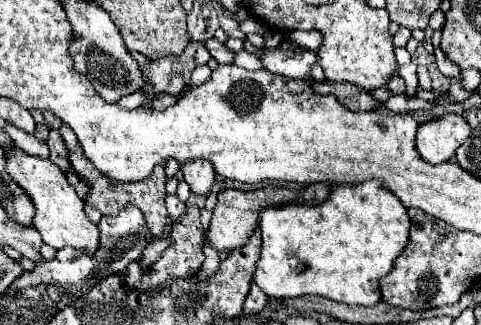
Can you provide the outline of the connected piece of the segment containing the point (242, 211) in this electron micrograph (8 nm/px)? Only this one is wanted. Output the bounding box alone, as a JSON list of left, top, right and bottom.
[206,186,298,250]

